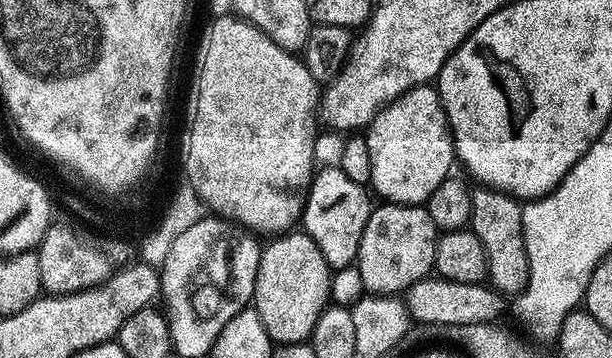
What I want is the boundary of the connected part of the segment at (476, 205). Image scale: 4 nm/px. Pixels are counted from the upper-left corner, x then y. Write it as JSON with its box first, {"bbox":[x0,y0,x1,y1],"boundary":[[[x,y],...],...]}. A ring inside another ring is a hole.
{"bbox":[469,186,530,298],"boundary":[[[478,186],[470,193],[472,214],[469,231],[478,235],[486,251],[486,274],[489,287],[501,292],[503,297],[514,298],[528,286],[530,267],[522,233],[522,204],[507,192]]]}

